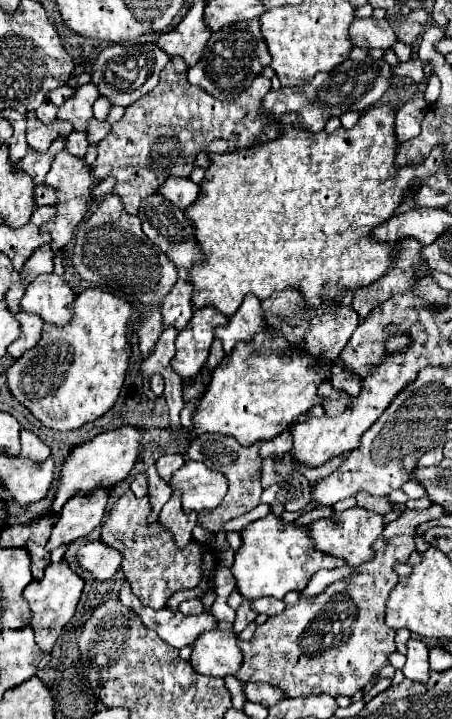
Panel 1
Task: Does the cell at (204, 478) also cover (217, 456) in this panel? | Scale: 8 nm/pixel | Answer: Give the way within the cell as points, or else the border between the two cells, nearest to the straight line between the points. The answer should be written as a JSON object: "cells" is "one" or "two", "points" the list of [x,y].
{"cells":"two","points":[[187,458],[203,462],[207,468],[220,472],[222,477],[225,477],[228,482],[228,492],[221,505],[212,510],[203,510],[199,513]]}

